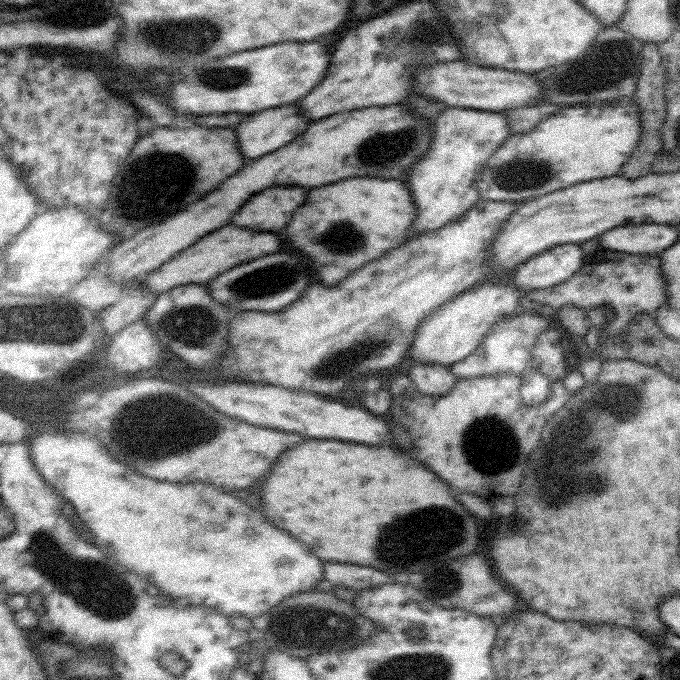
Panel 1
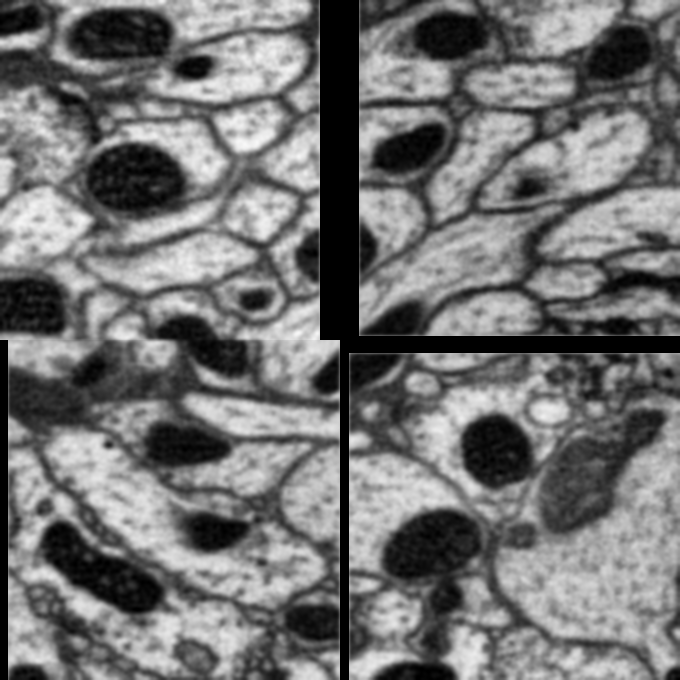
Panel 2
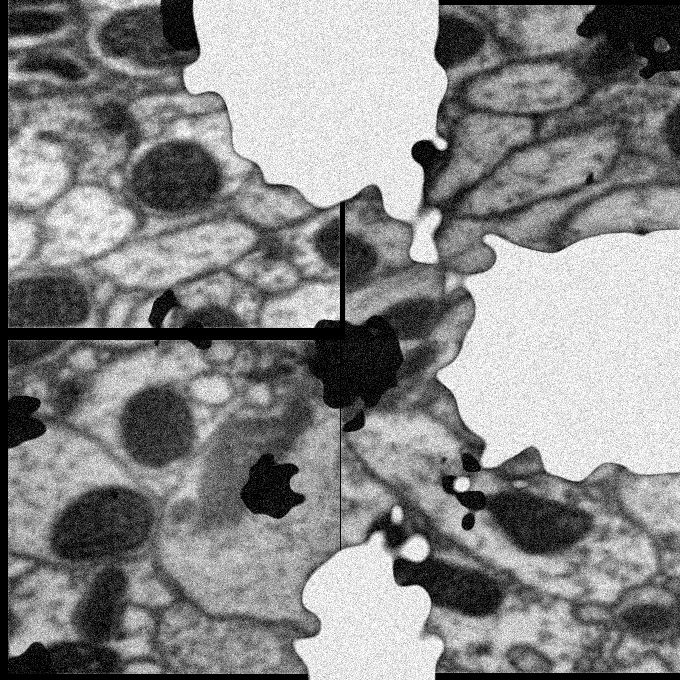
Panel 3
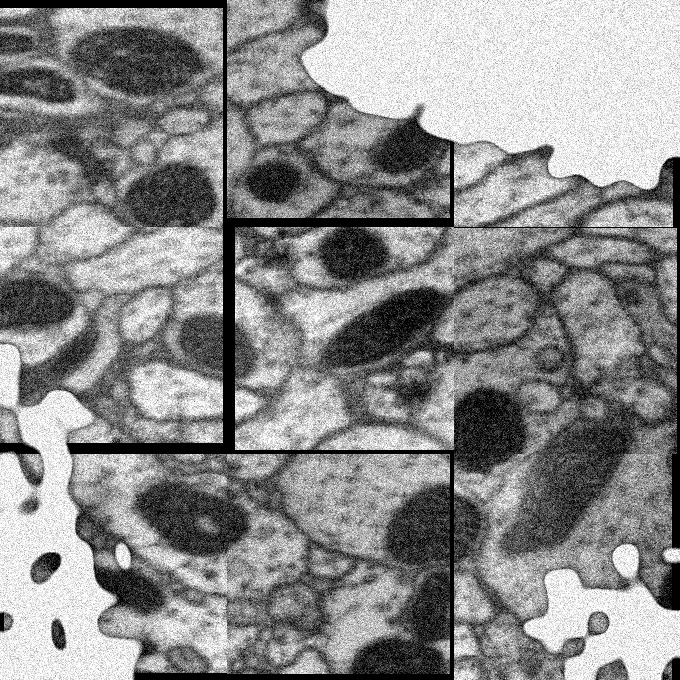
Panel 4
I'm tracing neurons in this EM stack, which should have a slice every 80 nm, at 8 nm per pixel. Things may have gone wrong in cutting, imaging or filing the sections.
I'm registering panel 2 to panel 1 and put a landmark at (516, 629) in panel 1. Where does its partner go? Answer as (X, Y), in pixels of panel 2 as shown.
(518, 641)

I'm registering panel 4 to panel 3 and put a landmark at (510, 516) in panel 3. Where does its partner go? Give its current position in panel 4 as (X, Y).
(174, 517)

